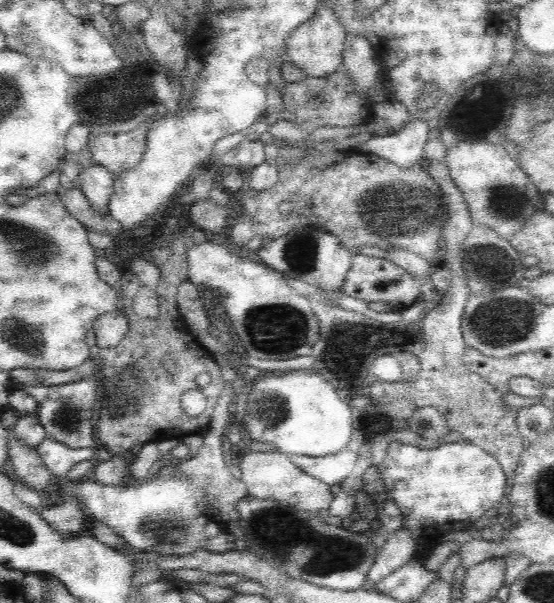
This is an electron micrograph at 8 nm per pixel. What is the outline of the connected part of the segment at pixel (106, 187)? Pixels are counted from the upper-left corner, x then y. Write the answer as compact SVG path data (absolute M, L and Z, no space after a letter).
M90 164L80 172L78 182L90 208L96 214L110 216L110 198L114 194L114 174L104 166Z

